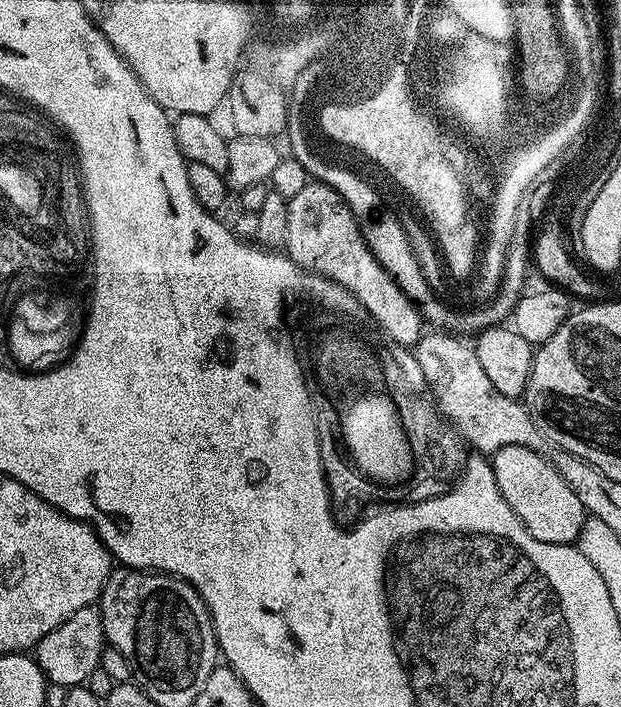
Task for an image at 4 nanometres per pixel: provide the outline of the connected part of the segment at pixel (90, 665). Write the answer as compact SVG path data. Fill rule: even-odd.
M93 606L78 610L62 626L50 630L46 638L37 642L34 649L34 659L37 666L44 671L44 678L49 685L61 684L61 689L75 688L88 682L92 671L100 668L100 655L104 653L106 641L104 627L100 617L99 607Z

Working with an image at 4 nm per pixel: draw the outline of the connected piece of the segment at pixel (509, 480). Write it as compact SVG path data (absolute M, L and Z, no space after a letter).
M502 446L502 450L491 453L490 463L498 482L498 490L502 490L502 498L510 502L510 510L518 514L526 530L530 530L538 542L575 545L581 539L586 528L586 513L582 502L578 502L574 490L562 482L562 474L554 470L546 456L526 446Z

